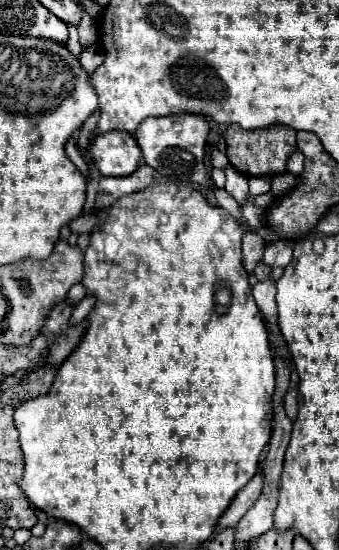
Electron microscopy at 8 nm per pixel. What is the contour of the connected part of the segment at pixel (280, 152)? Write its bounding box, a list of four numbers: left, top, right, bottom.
[222,124,296,178]

